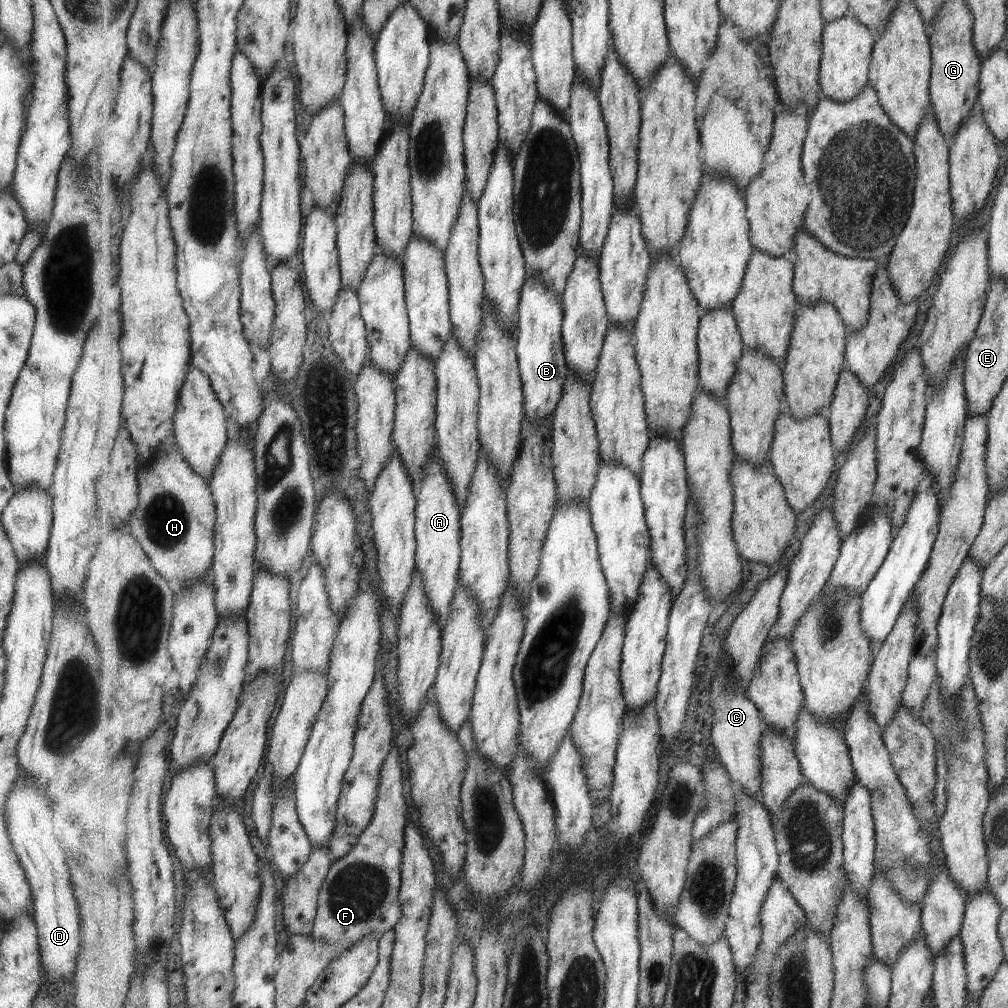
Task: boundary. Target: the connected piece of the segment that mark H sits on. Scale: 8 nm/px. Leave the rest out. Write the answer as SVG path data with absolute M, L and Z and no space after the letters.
M178 444L161 461L142 466L138 474L140 501L129 531L150 556L158 573L170 583L199 581L214 564L218 512L209 482L185 460Z

